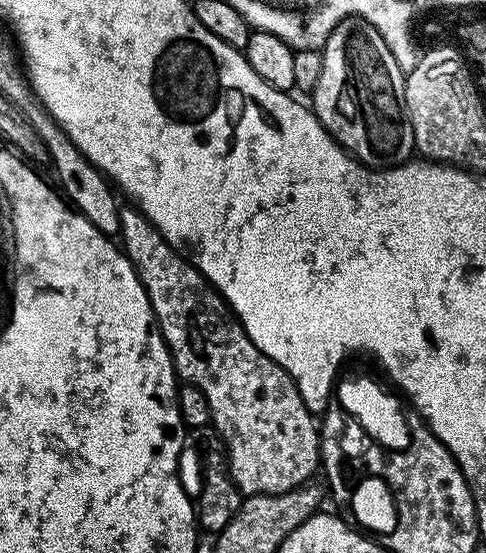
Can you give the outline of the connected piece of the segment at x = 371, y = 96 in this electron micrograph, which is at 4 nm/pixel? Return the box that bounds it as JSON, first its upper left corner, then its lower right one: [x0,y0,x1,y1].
[310,18,416,169]

